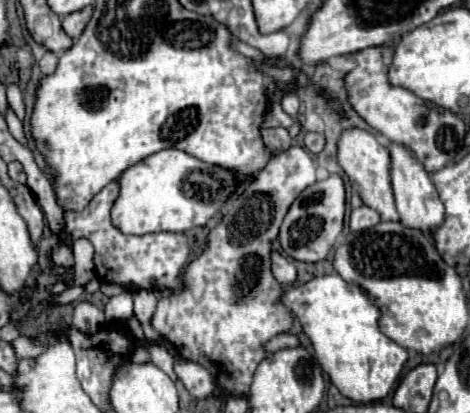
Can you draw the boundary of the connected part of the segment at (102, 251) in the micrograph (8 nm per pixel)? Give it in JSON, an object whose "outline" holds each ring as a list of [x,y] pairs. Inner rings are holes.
{"outline":[[[112,181],[108,183],[98,195],[92,197],[92,201],[82,211],[64,211],[64,233],[72,239],[88,239],[94,245],[94,269],[98,271],[98,279],[102,283],[120,283],[126,285],[132,291],[138,289],[178,289],[182,285],[182,275],[186,265],[190,263],[190,257],[196,249],[196,237],[188,237],[186,233],[148,233],[148,235],[124,235],[118,227],[110,221],[110,209],[120,193],[120,183]]]}

